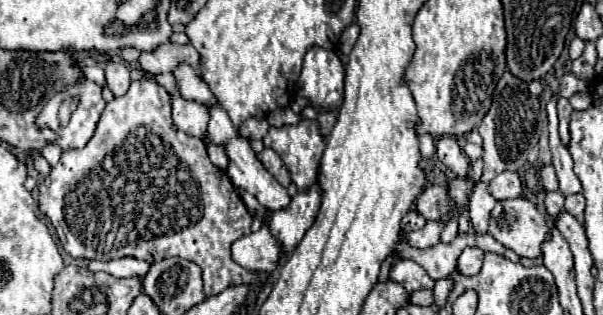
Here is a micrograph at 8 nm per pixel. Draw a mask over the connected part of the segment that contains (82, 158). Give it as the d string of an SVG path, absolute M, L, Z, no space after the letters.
M145 77L141 81L133 81L127 95L113 99L111 103L107 103L101 121L97 125L95 135L91 137L91 141L83 147L83 149L69 149L61 155L59 163L51 169L51 173L45 177L45 181L39 185L39 207L41 211L49 217L49 221L53 223L63 249L71 255L71 257L81 257L81 259L99 259L99 261L111 261L111 259L119 259L119 257L137 257L149 263L155 261L163 261L165 257L181 257L181 259L189 259L199 263L199 267L203 269L203 283L205 283L205 295L217 295L227 287L233 285L241 285L241 283L253 283L259 285L259 277L253 275L251 271L239 267L233 259L231 259L231 243L237 237L249 235L251 233L251 215L245 207L245 203L241 201L239 193L235 191L231 179L227 179L227 175L215 167L207 155L207 147L203 143L203 139L199 137L191 137L183 131L179 131L173 121L171 121L171 101L167 91L153 79L153 77Z

